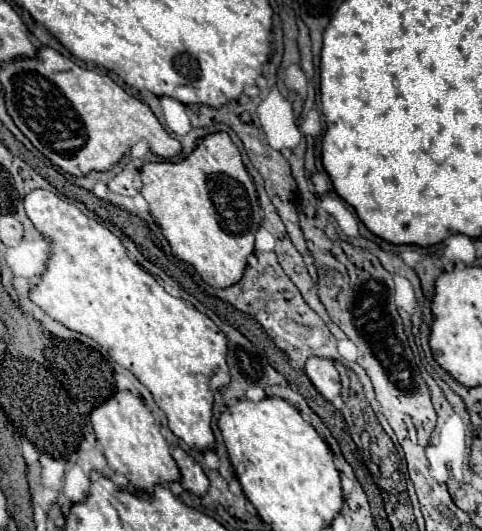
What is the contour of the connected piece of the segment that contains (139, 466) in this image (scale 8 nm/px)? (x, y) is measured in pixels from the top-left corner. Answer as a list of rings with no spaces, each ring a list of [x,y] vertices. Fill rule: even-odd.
[[[115,391],[107,401],[97,405],[89,413],[89,421],[93,425],[97,441],[103,447],[109,467],[115,473],[125,475],[135,487],[149,493],[155,485],[165,485],[181,479],[177,463],[171,457],[169,445],[161,435],[159,425],[155,423],[151,411],[143,405],[143,401],[131,391]]]

